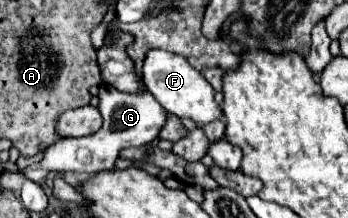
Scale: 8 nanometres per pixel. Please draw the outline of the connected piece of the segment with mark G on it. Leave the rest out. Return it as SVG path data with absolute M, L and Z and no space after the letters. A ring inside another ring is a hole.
M100 86L98 92L100 104L98 110L104 118L102 128L92 134L92 136L84 136L84 138L62 138L56 144L46 148L46 156L42 162L32 164L28 168L22 170L22 174L28 180L34 180L38 184L44 182L48 172L102 172L102 170L112 170L114 162L118 158L118 152L122 148L130 148L130 146L144 146L150 144L152 140L158 138L162 126L166 124L168 112L160 106L160 102L146 90L142 90L142 94L126 94L120 90L114 90L114 86ZM66 152L66 154L64 154Z

